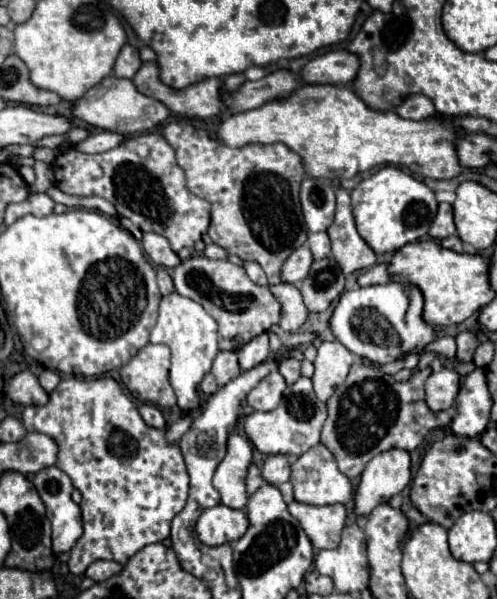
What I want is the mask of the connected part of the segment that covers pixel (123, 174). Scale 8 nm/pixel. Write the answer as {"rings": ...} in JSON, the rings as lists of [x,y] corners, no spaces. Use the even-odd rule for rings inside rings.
{"rings":[[[160,133],[128,137],[118,147],[96,155],[64,151],[52,161],[52,171],[60,191],[68,195],[104,197],[142,231],[166,237],[174,251],[194,247],[208,229],[210,203],[186,189],[186,177],[176,163],[176,153]]]}

